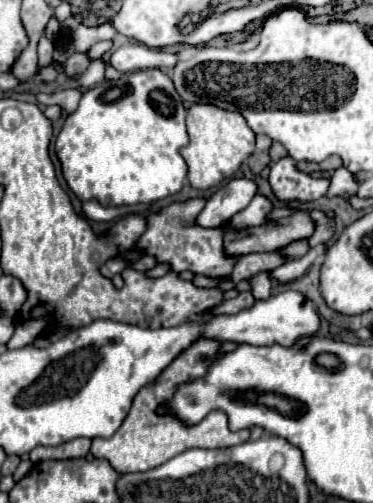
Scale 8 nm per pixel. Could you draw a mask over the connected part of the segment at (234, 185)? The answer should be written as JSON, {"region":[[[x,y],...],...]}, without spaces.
{"region":[[[232,178],[220,186],[206,202],[206,208],[198,216],[198,224],[214,228],[226,224],[236,212],[244,210],[256,194],[256,182],[252,178]]]}

